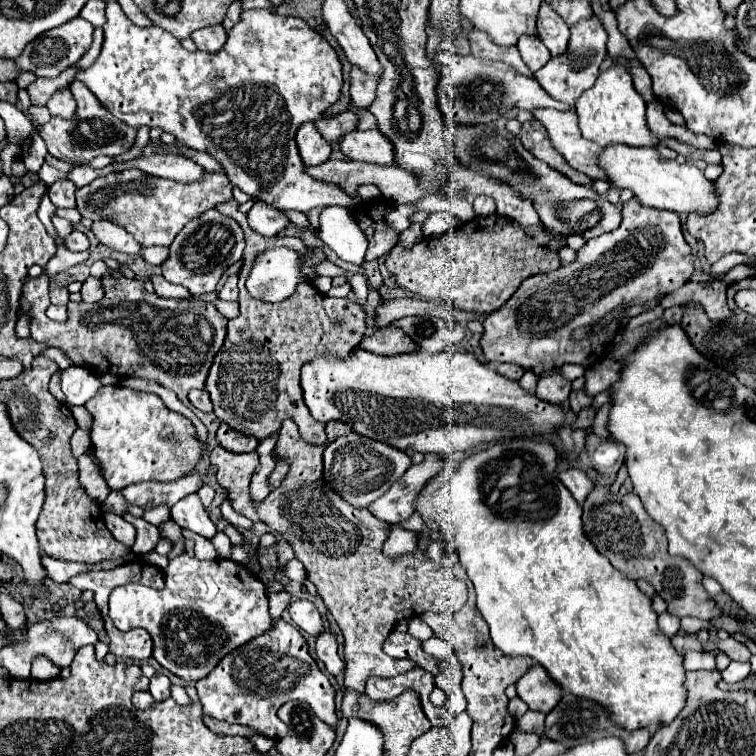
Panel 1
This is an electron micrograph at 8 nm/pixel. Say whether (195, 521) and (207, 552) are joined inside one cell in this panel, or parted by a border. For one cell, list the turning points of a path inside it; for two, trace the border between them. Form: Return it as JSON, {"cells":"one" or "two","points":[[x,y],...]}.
{"cells":"two","points":[[182,529],[190,530],[192,531],[192,533],[196,533],[196,535],[201,535],[202,537],[205,537],[206,539],[210,540]]}

